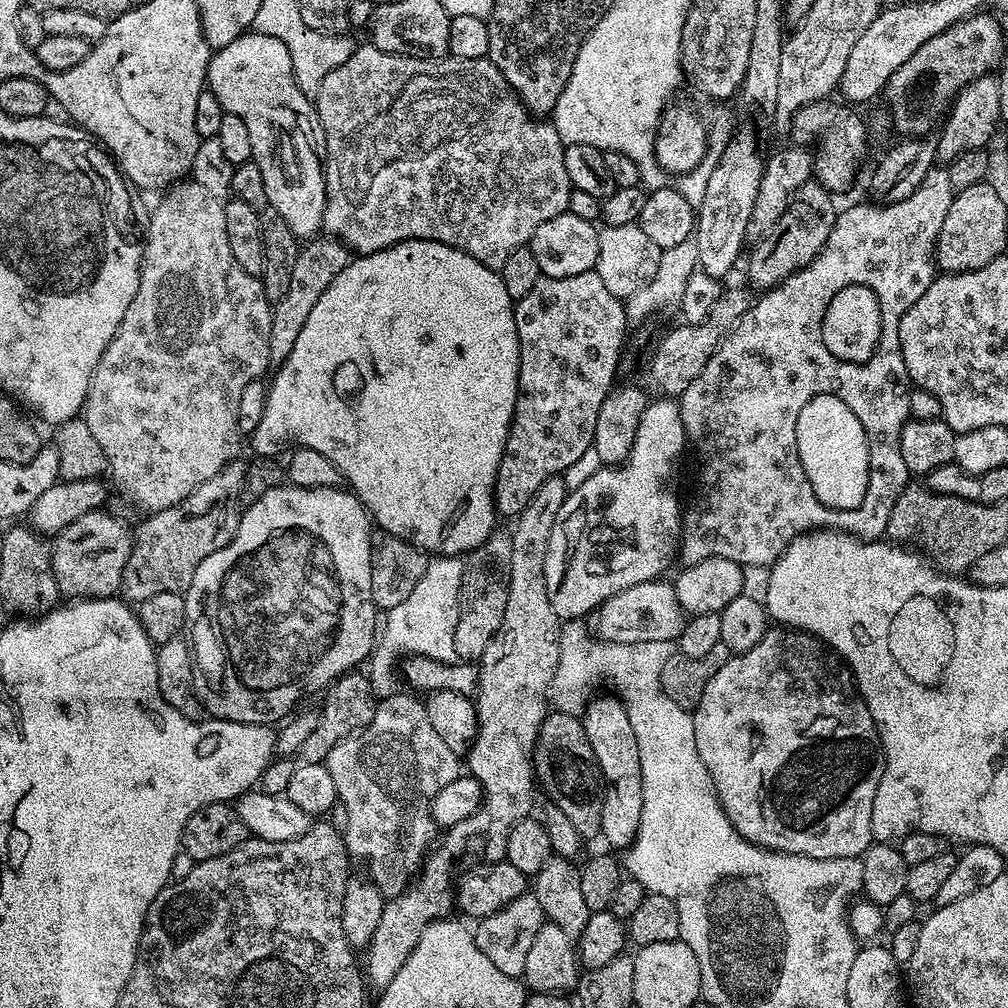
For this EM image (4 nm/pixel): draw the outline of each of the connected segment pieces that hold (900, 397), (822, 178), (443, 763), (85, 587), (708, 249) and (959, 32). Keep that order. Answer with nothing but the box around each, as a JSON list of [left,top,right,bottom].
[[678,166,953,566],[790,99,868,194],[326,694,462,898],[52,510,133,600],[694,135,765,278],[890,14,1005,138]]

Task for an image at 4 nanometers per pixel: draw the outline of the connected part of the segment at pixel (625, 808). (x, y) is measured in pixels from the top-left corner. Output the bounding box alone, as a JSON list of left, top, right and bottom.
[582,695,642,850]

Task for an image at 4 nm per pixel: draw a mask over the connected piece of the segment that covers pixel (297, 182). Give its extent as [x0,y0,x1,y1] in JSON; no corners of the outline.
[206,32,326,238]

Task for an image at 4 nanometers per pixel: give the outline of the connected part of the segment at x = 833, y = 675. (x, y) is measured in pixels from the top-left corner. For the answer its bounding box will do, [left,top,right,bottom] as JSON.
[692,626,884,858]

